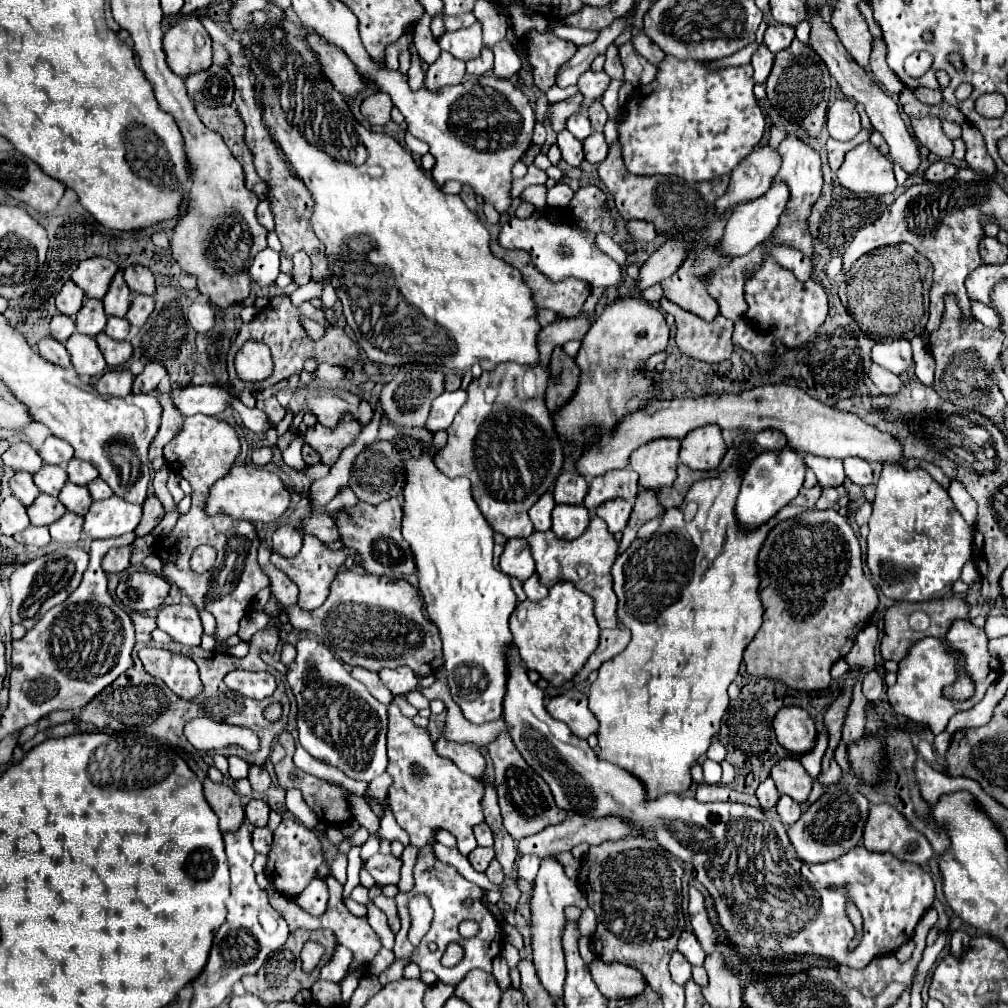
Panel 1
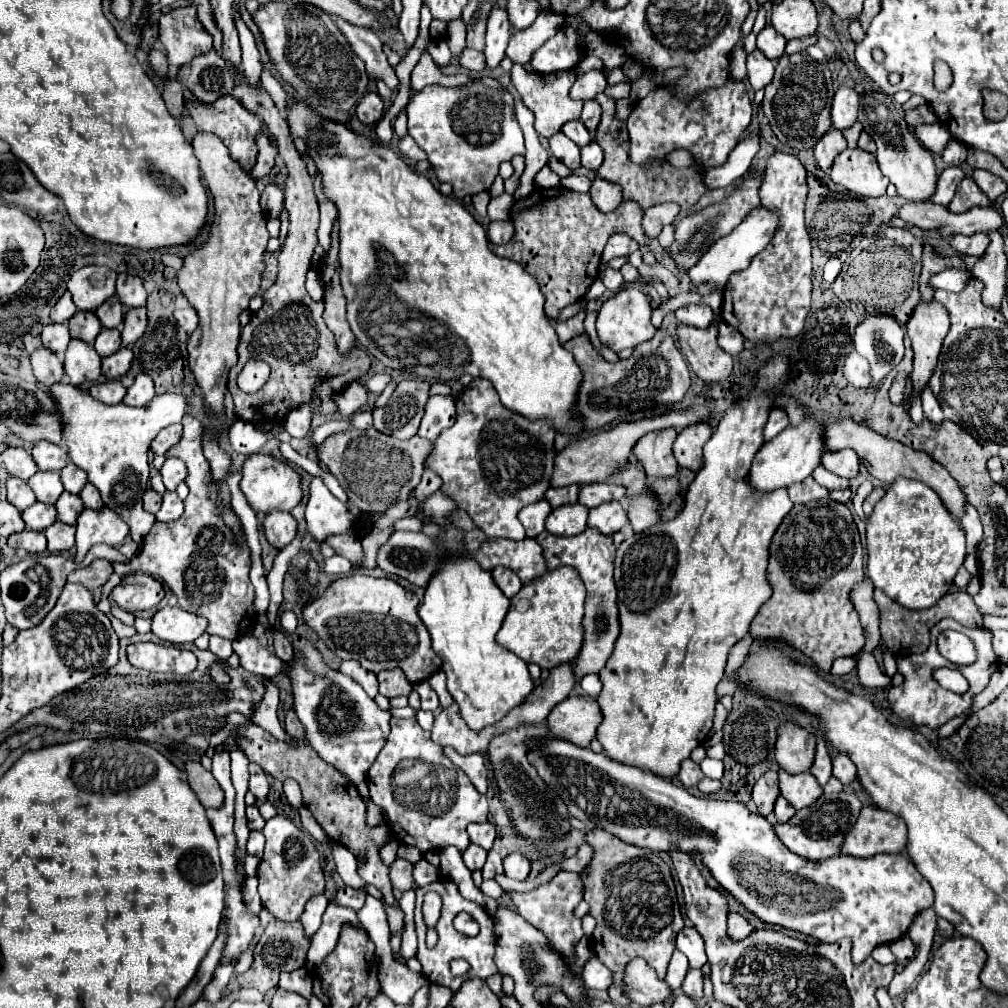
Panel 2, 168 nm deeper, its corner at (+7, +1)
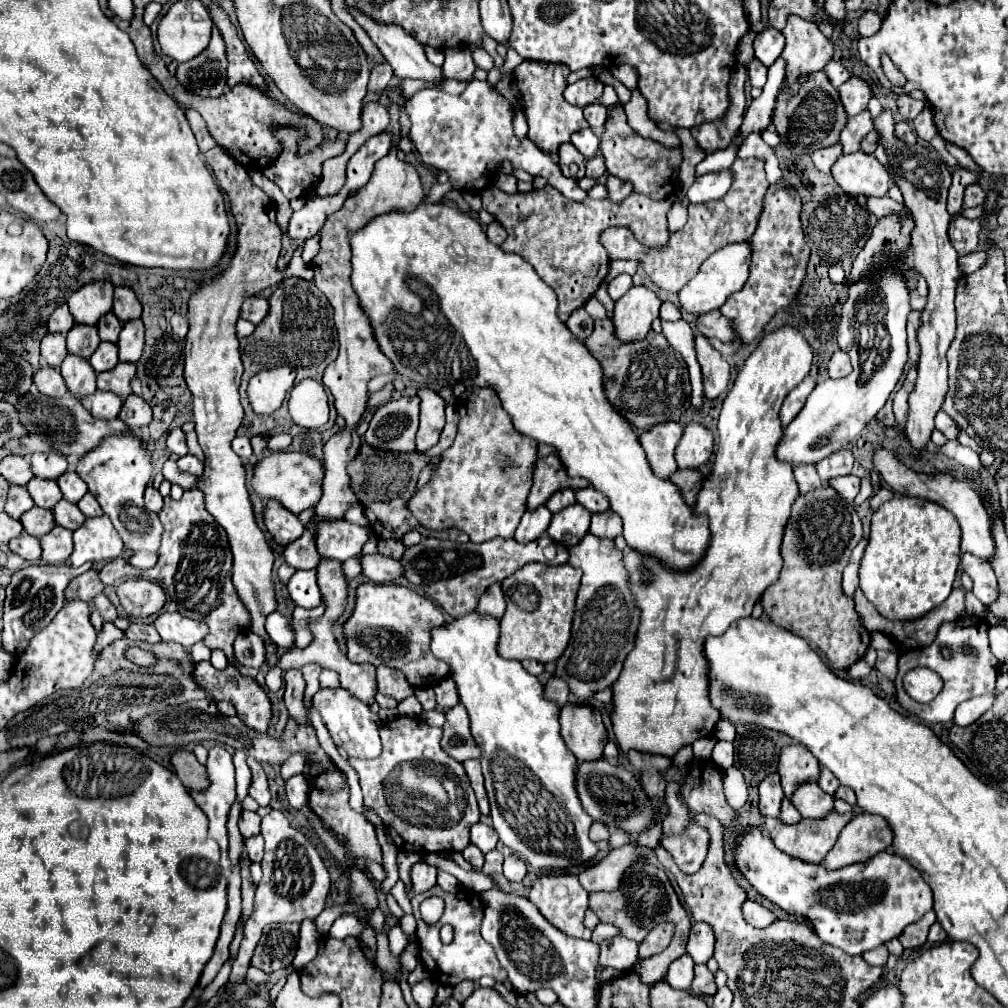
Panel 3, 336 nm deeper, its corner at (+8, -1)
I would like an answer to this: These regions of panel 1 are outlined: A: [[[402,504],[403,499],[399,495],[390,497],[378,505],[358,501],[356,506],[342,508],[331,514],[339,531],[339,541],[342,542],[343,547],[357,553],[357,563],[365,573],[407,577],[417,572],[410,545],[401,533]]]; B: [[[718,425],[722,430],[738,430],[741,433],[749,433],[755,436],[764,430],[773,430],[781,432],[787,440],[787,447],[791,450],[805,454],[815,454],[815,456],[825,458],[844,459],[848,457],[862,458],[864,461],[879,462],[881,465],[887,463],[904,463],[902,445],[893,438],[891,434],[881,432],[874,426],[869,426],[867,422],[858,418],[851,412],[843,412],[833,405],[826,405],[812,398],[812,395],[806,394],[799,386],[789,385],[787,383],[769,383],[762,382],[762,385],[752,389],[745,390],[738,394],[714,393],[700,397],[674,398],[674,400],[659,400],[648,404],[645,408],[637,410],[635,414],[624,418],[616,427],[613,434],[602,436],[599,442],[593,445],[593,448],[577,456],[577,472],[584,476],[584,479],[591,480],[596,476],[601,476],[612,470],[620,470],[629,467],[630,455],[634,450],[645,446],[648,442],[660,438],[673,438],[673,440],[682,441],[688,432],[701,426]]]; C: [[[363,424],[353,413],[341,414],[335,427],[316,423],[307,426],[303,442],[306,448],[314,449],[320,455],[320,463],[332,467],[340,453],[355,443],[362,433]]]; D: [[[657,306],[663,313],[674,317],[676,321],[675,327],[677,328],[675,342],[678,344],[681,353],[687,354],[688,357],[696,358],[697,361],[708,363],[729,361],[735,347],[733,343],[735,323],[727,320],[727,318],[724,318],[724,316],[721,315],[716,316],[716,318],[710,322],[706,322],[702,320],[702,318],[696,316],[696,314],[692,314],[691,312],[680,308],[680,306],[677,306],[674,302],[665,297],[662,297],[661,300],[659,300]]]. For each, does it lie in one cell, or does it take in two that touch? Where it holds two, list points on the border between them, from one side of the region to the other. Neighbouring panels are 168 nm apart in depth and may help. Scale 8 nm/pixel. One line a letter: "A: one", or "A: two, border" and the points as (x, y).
A: one
B: one
C: one
D: one

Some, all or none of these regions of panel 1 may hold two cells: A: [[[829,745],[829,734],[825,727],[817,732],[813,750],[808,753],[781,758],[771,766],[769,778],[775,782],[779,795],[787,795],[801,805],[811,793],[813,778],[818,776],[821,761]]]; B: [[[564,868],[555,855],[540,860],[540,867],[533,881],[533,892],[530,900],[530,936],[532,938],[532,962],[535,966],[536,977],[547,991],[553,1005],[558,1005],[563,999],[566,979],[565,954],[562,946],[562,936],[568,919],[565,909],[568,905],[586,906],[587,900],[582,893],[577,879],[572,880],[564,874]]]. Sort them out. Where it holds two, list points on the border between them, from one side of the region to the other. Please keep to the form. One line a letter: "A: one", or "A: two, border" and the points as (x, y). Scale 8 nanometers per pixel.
A: two, border (797, 756), (796, 758), (803, 769), (812, 778)
B: one

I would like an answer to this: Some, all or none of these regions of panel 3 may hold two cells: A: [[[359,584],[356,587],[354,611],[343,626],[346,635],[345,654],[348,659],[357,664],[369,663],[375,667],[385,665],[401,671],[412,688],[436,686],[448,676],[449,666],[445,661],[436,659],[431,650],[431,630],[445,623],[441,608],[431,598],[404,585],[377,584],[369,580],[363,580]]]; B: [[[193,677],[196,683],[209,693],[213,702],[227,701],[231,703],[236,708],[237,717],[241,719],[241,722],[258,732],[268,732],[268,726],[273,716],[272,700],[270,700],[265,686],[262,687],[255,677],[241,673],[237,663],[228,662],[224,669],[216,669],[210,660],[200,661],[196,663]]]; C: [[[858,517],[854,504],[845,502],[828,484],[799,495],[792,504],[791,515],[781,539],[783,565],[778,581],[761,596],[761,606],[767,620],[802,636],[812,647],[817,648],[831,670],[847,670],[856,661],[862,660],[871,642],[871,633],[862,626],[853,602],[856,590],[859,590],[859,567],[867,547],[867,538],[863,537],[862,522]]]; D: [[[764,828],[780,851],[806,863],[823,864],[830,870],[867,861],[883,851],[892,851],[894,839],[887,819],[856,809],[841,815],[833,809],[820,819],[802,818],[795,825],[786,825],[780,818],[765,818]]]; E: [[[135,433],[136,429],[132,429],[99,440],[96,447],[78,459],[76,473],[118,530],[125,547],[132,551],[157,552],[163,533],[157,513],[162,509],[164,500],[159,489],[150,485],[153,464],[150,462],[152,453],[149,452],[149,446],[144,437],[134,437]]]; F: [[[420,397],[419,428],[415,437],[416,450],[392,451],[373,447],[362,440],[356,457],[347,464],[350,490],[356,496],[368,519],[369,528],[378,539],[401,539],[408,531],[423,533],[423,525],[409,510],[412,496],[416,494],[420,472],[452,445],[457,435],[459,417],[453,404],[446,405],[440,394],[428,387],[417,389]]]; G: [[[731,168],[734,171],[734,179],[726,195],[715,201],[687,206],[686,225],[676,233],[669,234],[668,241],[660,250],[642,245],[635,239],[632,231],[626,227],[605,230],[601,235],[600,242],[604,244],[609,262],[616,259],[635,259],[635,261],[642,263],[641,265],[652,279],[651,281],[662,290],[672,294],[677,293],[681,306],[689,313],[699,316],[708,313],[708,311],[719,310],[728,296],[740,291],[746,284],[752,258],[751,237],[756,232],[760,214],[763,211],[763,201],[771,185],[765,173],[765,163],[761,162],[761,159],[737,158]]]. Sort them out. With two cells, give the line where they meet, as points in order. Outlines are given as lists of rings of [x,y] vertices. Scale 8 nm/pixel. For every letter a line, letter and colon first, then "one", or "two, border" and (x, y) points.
A: one
B: one
C: two, border (863, 537), (851, 551), (840, 580), (843, 594), (852, 600)
D: two, border (857, 811), (841, 829), (831, 849), (823, 858), (823, 863)
E: two, border (149, 484), (143, 494), (144, 505), (156, 514)
F: two, border (446, 405), (444, 407), (444, 425), (437, 441), (425, 451), (416, 450)
G: two, border (750, 240), (729, 242), (714, 251), (699, 266), (696, 274), (678, 293)

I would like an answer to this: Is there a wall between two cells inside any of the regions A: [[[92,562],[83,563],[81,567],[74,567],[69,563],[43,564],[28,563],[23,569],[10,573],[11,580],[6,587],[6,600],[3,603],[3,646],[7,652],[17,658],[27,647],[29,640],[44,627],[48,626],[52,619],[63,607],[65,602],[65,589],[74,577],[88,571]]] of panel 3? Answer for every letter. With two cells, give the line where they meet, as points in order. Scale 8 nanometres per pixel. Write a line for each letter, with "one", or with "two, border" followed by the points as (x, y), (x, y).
A: one

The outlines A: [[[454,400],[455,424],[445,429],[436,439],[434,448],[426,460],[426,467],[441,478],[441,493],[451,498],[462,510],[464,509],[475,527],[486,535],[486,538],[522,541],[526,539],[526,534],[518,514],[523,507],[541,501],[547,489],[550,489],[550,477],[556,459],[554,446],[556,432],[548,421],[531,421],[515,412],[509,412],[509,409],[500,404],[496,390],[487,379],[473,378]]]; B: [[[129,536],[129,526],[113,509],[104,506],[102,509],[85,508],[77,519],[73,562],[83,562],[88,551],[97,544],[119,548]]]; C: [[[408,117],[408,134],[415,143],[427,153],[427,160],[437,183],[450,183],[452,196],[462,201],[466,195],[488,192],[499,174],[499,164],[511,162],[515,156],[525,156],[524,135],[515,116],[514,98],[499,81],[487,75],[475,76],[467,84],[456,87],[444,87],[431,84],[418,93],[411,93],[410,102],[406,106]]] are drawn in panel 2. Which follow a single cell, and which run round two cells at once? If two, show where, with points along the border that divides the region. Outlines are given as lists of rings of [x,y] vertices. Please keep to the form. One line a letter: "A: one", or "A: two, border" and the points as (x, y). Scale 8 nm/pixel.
A: one
B: one
C: one

